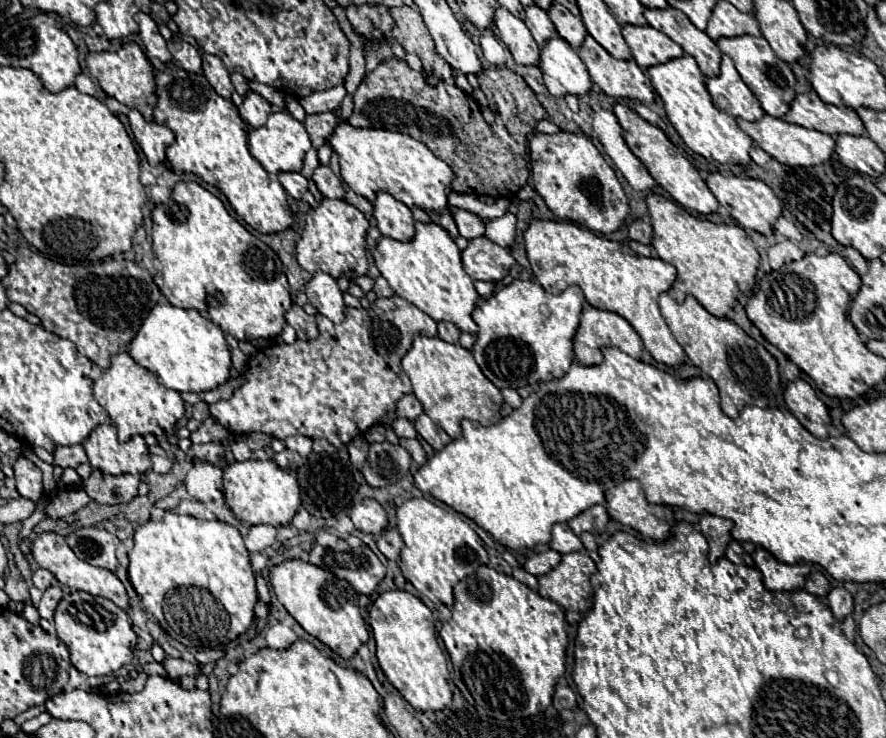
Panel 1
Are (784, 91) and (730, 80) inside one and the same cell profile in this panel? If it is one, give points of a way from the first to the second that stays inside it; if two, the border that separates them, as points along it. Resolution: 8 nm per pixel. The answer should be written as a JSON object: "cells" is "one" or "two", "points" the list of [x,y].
{"cells":"two","points":[[723,54],[728,55],[732,59],[740,77],[748,86],[748,89],[752,91],[754,97],[758,99],[765,114]]}

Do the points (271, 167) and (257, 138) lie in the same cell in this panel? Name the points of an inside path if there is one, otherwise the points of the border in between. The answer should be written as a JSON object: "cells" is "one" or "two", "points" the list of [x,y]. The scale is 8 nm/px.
{"cells":"one","points":[[269,165]]}

